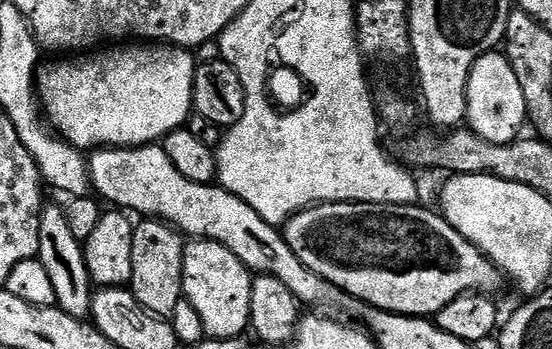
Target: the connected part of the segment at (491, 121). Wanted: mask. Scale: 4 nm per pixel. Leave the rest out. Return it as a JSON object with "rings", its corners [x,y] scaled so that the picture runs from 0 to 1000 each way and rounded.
{"rings":[[[913,149],[877,152],[853,192],[846,238],[846,318],[842,347],[848,367],[889,410],[926,410],[946,390],[944,367],[955,358],[955,284],[940,249],[940,226],[917,169]]]}

